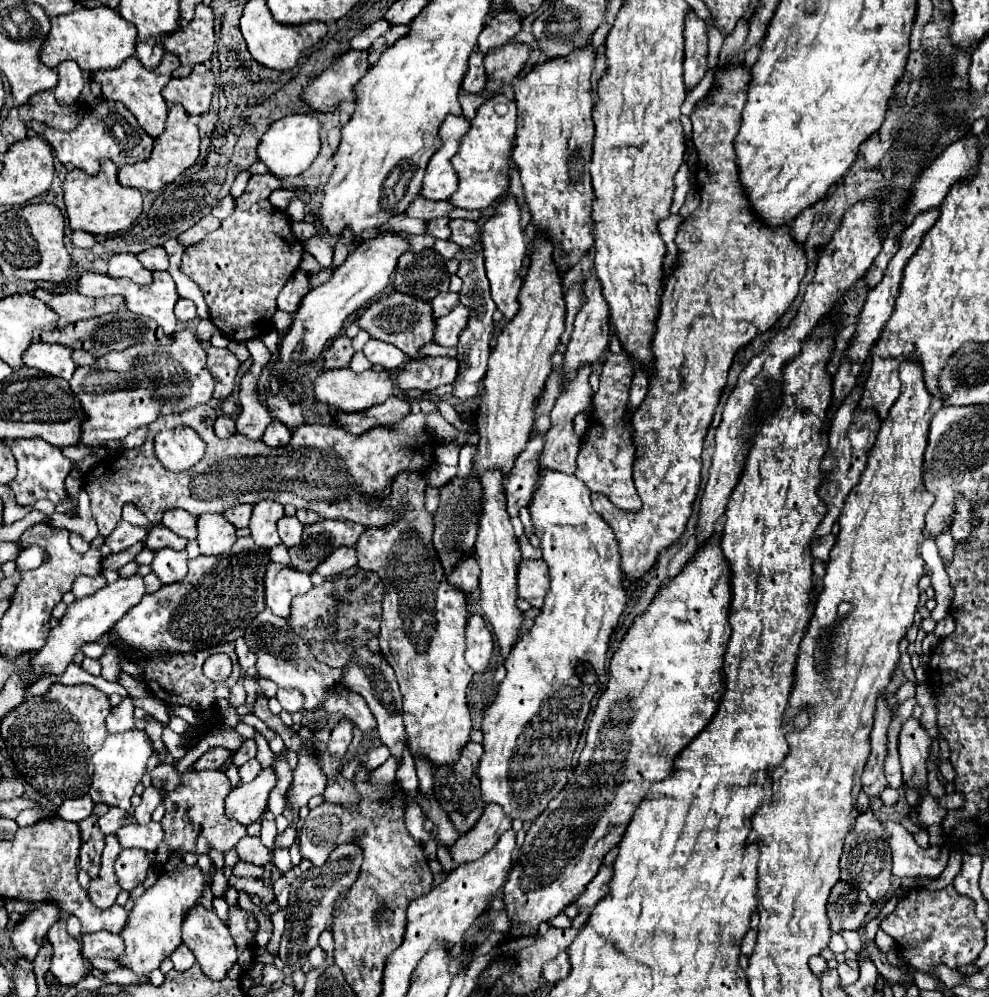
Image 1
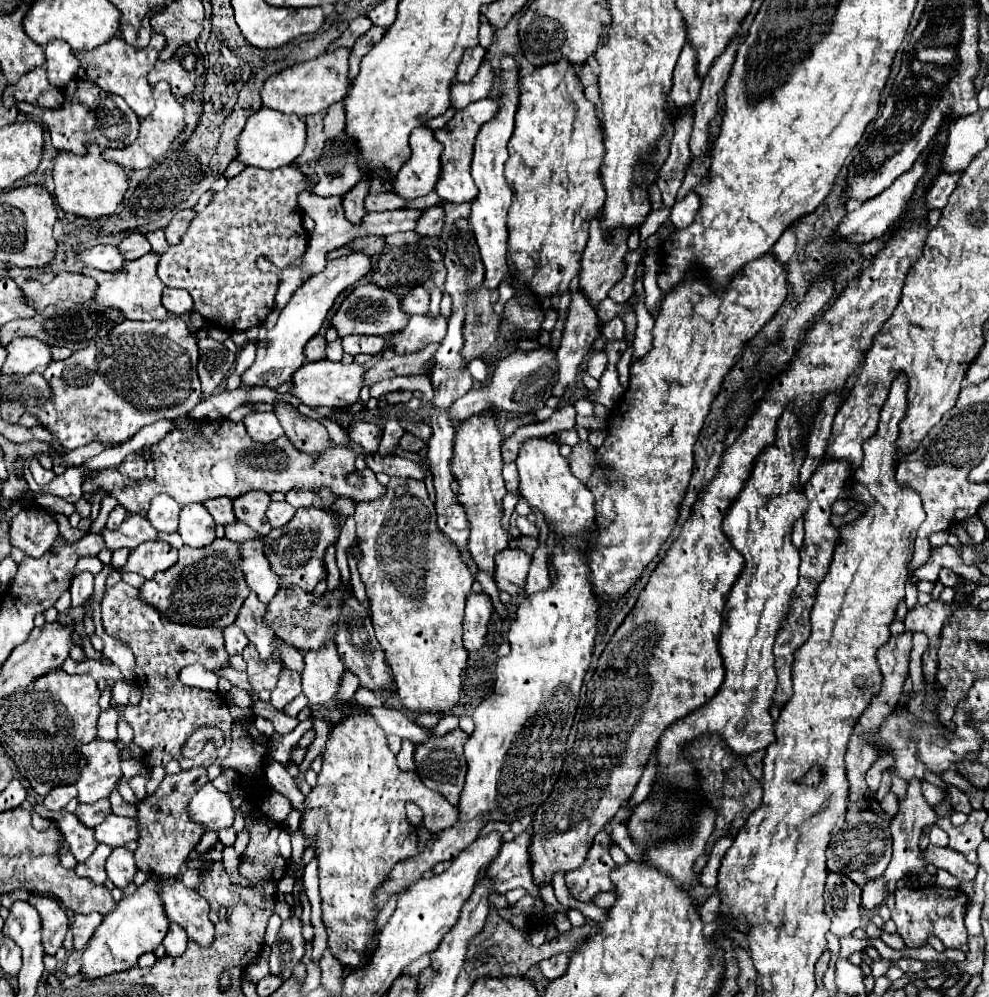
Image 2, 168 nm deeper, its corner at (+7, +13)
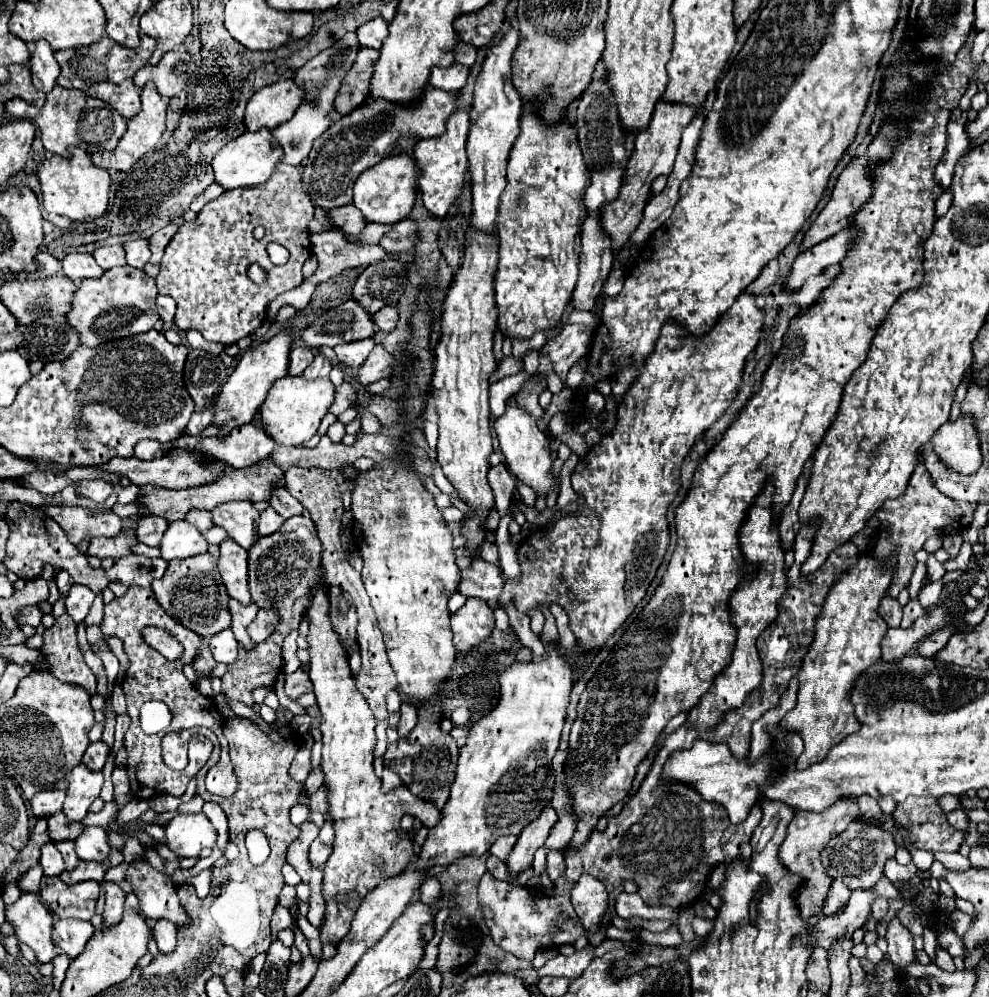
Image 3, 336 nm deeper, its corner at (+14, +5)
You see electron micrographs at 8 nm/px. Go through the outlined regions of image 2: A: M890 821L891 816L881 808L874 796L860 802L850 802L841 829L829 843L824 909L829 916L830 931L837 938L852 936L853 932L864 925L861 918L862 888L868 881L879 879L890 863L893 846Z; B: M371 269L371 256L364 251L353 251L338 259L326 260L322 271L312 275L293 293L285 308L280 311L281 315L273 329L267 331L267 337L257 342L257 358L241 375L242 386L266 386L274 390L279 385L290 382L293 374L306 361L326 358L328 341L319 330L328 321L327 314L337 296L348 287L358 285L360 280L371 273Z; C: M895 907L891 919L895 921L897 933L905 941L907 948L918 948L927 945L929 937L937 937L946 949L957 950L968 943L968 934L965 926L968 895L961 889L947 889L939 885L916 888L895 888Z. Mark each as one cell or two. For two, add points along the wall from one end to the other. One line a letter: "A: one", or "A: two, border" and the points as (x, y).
A: two, border (828, 872), (844, 874), (862, 887)
B: two, border (319, 334), (315, 334), (304, 346), (304, 357), (306, 360)
C: one

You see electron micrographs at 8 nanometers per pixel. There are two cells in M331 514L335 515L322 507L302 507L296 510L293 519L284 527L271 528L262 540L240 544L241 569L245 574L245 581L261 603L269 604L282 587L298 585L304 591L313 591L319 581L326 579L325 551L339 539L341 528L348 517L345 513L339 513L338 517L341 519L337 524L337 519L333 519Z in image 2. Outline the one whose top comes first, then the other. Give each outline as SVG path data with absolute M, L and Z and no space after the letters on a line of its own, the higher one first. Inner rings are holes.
M302 507L284 527L271 528L266 537L262 537L266 560L274 574L282 580L282 587L298 585L304 591L313 591L317 583L326 579L327 570L324 565L324 555L327 547L335 544L339 539L339 533L343 524L347 521L345 513L339 513L341 518L337 524L337 519L333 519L334 514L330 510L319 507Z
M250 540L240 544L240 555L241 569L249 590L253 590L261 603L269 604L282 588L282 580L274 574L269 560L266 560L262 540Z

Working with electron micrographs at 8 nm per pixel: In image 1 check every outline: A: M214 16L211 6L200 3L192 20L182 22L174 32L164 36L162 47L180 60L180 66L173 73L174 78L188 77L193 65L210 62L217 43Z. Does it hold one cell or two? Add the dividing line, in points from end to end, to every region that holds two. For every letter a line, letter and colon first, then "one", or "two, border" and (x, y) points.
A: one

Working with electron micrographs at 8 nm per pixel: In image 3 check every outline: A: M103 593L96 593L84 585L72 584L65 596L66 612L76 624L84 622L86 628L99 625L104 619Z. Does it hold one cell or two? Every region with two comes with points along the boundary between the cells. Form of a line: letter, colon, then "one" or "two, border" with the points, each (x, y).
A: two, border (97, 594), (89, 606), (88, 612), (83, 619), (84, 621)

